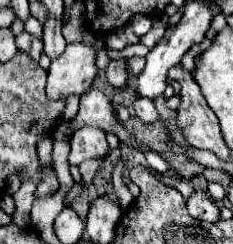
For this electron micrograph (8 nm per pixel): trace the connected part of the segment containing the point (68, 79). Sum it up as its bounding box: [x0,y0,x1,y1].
[45,43,97,99]

